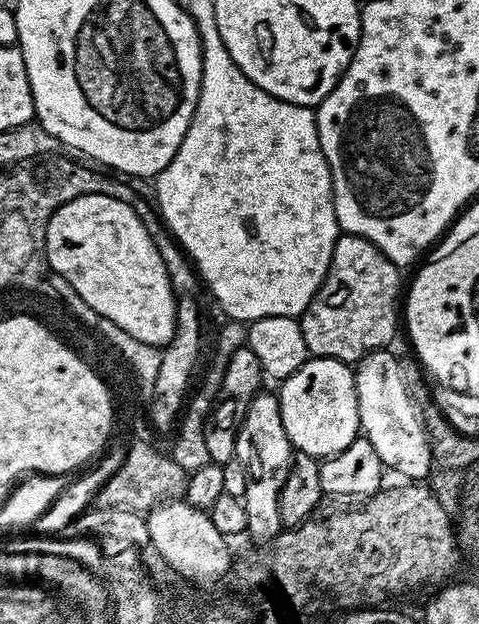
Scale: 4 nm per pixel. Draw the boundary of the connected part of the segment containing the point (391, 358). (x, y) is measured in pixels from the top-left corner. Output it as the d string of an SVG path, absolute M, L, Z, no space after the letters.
M390 349L370 351L358 360L353 373L361 434L372 441L372 449L376 449L376 454L389 470L391 467L392 470L407 475L410 478L407 480L422 481L432 470L429 439L408 385L405 384L399 356Z

